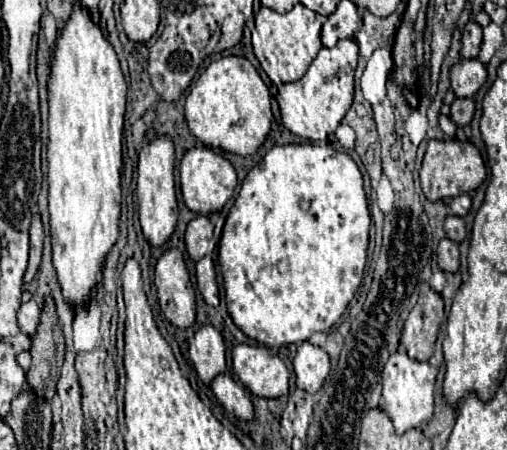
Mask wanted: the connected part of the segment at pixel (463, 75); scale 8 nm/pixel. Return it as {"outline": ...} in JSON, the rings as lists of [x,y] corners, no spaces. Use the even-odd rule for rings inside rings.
{"outline":[[[463,59],[451,67],[449,77],[457,97],[473,97],[487,81],[487,69],[479,59]]]}

